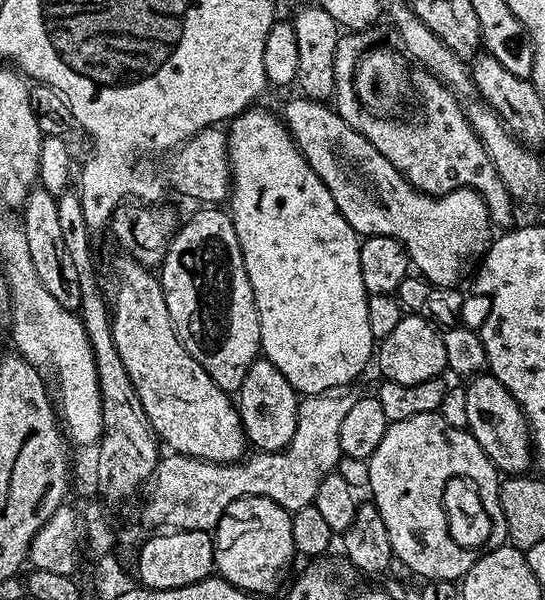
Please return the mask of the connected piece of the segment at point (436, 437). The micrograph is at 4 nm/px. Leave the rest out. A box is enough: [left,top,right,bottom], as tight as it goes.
[368,410,478,580]

